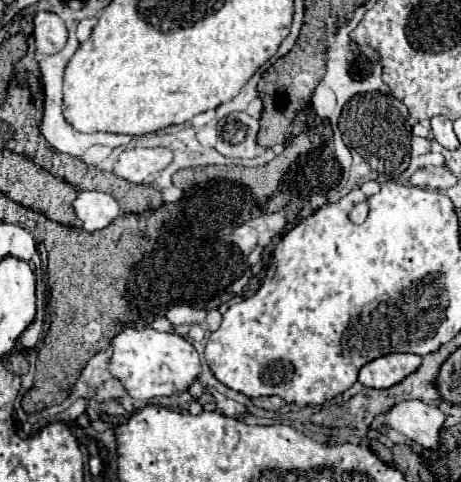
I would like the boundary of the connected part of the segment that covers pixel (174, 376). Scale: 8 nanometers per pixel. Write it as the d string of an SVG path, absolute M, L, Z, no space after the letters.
M124 328L112 340L110 372L122 382L128 394L136 400L150 400L154 396L172 396L190 388L190 384L200 374L200 356L192 342L178 334L156 332L152 328L134 330Z

